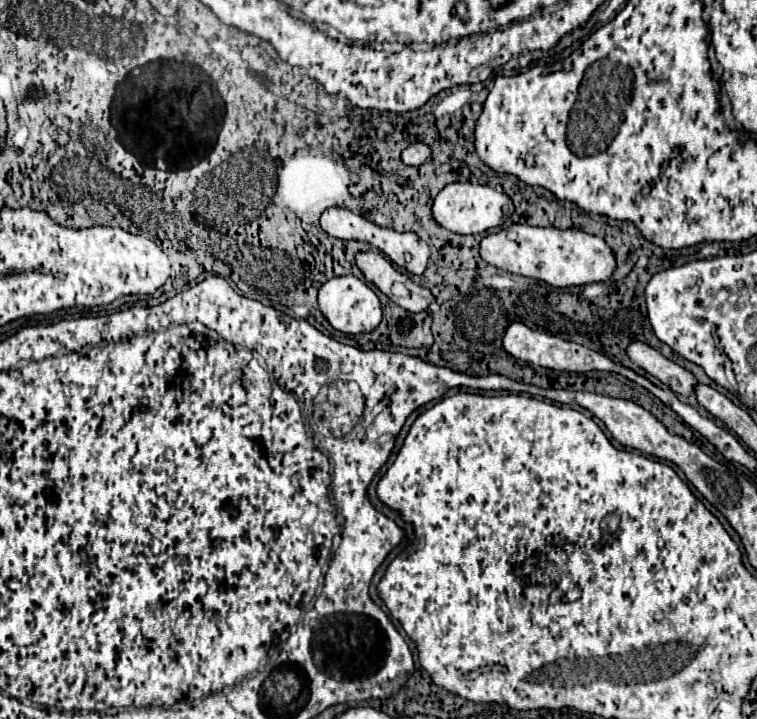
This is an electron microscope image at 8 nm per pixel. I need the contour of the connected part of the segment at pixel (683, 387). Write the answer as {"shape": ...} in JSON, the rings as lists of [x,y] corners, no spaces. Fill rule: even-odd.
{"shape":[[[634,340],[628,344],[626,354],[636,366],[656,376],[660,382],[670,386],[676,394],[694,394],[696,378],[676,362],[664,358],[658,350],[650,348],[648,344]]]}

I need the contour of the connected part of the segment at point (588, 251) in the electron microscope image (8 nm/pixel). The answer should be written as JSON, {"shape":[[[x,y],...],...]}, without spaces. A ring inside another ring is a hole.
{"shape":[[[512,224],[498,232],[490,232],[480,242],[480,256],[500,270],[530,276],[556,288],[604,282],[616,268],[614,252],[602,238],[582,230],[556,230],[552,226],[534,228],[528,224]]]}

